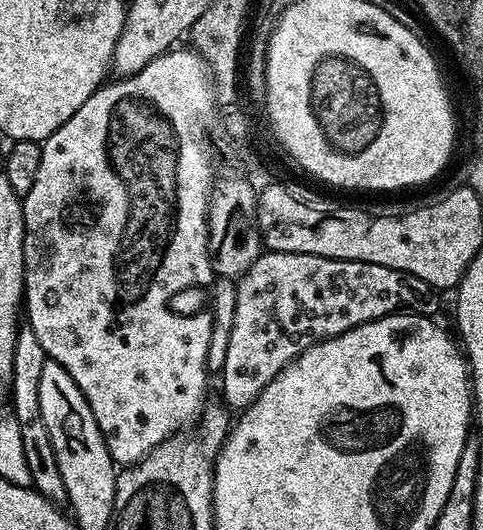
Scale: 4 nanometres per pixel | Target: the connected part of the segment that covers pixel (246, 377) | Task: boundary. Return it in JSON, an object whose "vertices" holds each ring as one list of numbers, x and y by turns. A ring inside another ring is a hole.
{"vertices":[[262,252,260,257,255,259,253,266,243,275,236,278,237,298,235,299,235,327,231,329,231,343,227,345,227,359,223,363,219,380,221,380,221,393,224,404,230,410,244,411,248,409,251,402,263,392,267,383,275,379,280,373,295,360,305,349,317,345,321,341,326,341,332,337,343,335,351,327,359,327,368,321,374,321,380,317,386,317,388,313,396,313,404,310,413,301,413,285,406,274,400,273,398,269,391,267,379,267,379,263,359,263,358,261,344,261,343,259,327,259,323,255,303,255,302,253,270,253]]}

